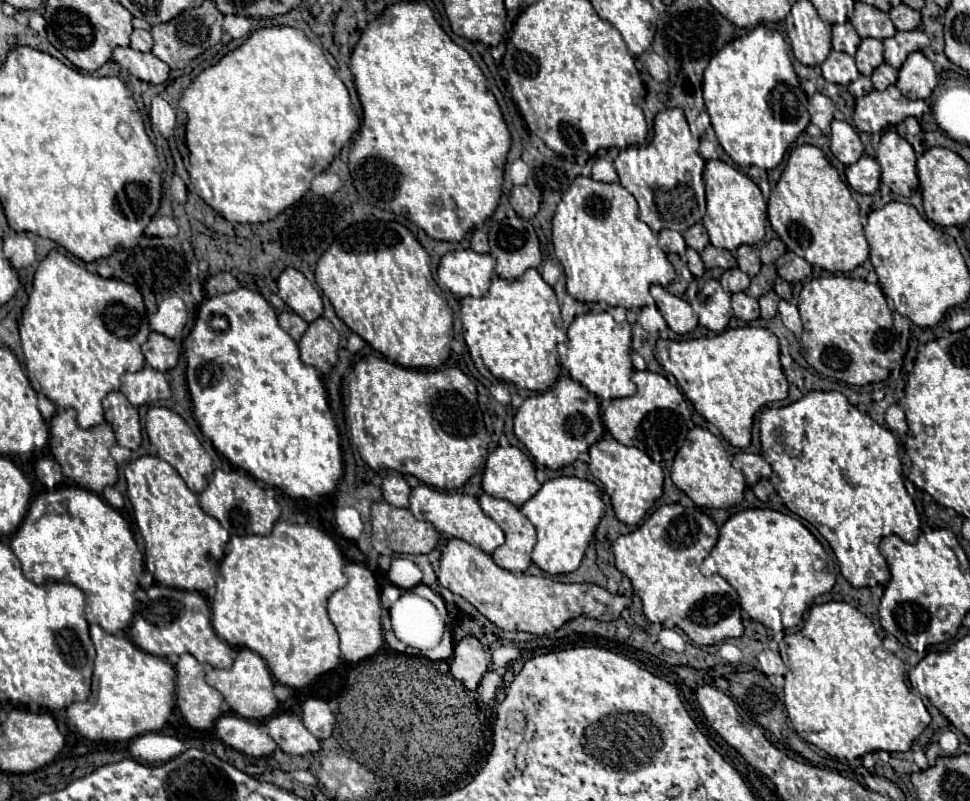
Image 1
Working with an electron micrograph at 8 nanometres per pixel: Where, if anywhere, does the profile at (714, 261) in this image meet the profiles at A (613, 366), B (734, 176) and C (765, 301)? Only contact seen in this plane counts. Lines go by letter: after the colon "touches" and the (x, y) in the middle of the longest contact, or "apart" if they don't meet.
A: apart
B: touches (722, 248)
C: apart

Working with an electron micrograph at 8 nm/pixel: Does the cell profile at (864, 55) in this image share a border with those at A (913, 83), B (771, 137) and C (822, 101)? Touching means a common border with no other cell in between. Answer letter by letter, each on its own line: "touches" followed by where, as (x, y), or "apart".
A: apart
B: apart
C: apart

